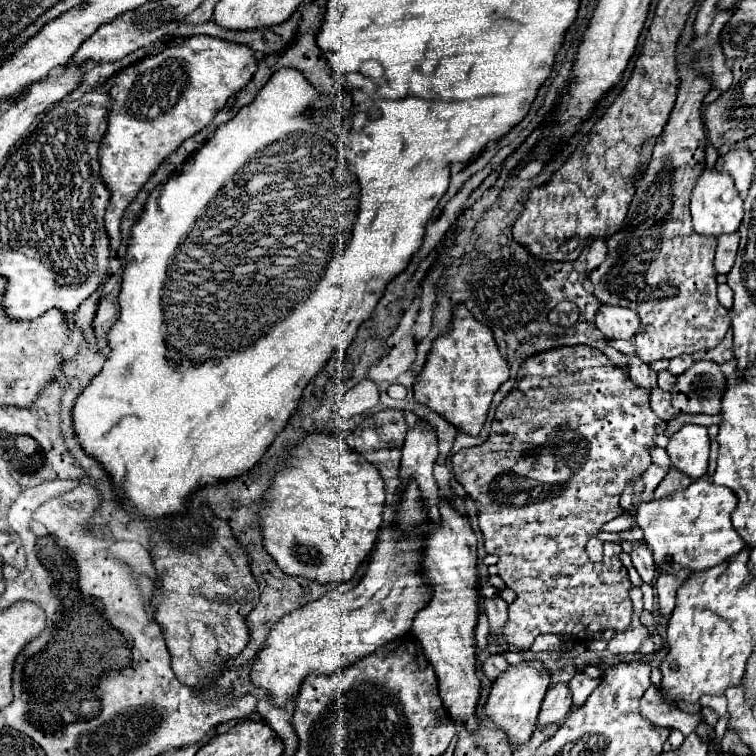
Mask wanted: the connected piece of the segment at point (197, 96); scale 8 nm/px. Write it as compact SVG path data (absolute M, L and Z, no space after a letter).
M191 36L177 46L169 46L155 56L127 66L113 78L113 86L109 88L113 98L107 116L109 128L103 136L103 152L99 148L101 178L111 192L105 212L105 230L113 256L121 244L121 216L143 184L187 138L211 124L227 100L247 86L255 70L257 62L251 48L227 44L211 36Z

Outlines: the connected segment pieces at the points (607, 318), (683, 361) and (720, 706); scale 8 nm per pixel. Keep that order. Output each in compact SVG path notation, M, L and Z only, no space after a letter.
M601 306L595 324L609 340L631 340L639 328L639 316L629 308Z
M681 354L681 356L677 356L677 358L671 358L671 360L669 360L669 372L675 374L675 376L679 376L679 374L683 374L693 362L695 362L695 360L693 360L691 354Z
M703 694L703 698L699 698L699 704L701 706L709 706L713 708L719 716L723 716L727 712L727 700L723 696L711 696L711 694Z

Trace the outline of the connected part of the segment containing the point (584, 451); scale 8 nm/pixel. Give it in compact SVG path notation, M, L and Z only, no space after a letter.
M561 346L561 348L551 348L537 352L529 356L517 372L517 382L513 390L507 394L507 398L499 404L493 424L491 424L491 434L489 438L473 448L463 448L453 456L453 474L455 478L463 484L467 494L477 502L479 508L479 528L485 536L485 550L493 550L491 554L499 556L499 576L505 580L507 588L511 588L517 594L517 600L509 606L509 618L505 626L531 626L535 628L537 634L569 634L569 636L579 636L579 640L589 640L593 638L599 630L603 628L613 628L615 632L623 632L631 624L633 616L633 606L631 606L631 596L629 590L633 584L629 582L627 568L623 566L621 558L617 554L611 554L611 558L603 558L601 562L591 562L589 556L585 554L585 544L589 538L597 536L609 520L617 518L623 514L623 508L619 506L619 496L629 480L637 480L641 472L647 470L651 464L651 456L647 452L649 446L653 446L653 438L657 434L665 432L665 422L651 410L649 406L649 392L639 390L627 378L627 372L623 368L617 368L603 352L591 346Z

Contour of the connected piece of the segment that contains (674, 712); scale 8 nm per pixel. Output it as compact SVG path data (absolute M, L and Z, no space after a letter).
M651 686L641 698L641 714L655 726L681 730L685 736L689 736L689 732L693 732L703 722L701 714L687 714L675 704L667 702L667 698L663 698L655 686Z

